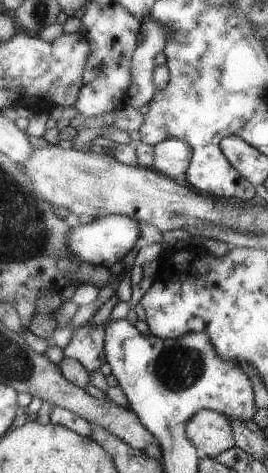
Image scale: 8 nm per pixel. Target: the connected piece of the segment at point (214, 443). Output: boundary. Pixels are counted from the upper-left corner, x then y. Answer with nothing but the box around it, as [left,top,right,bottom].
[187,410,236,457]

